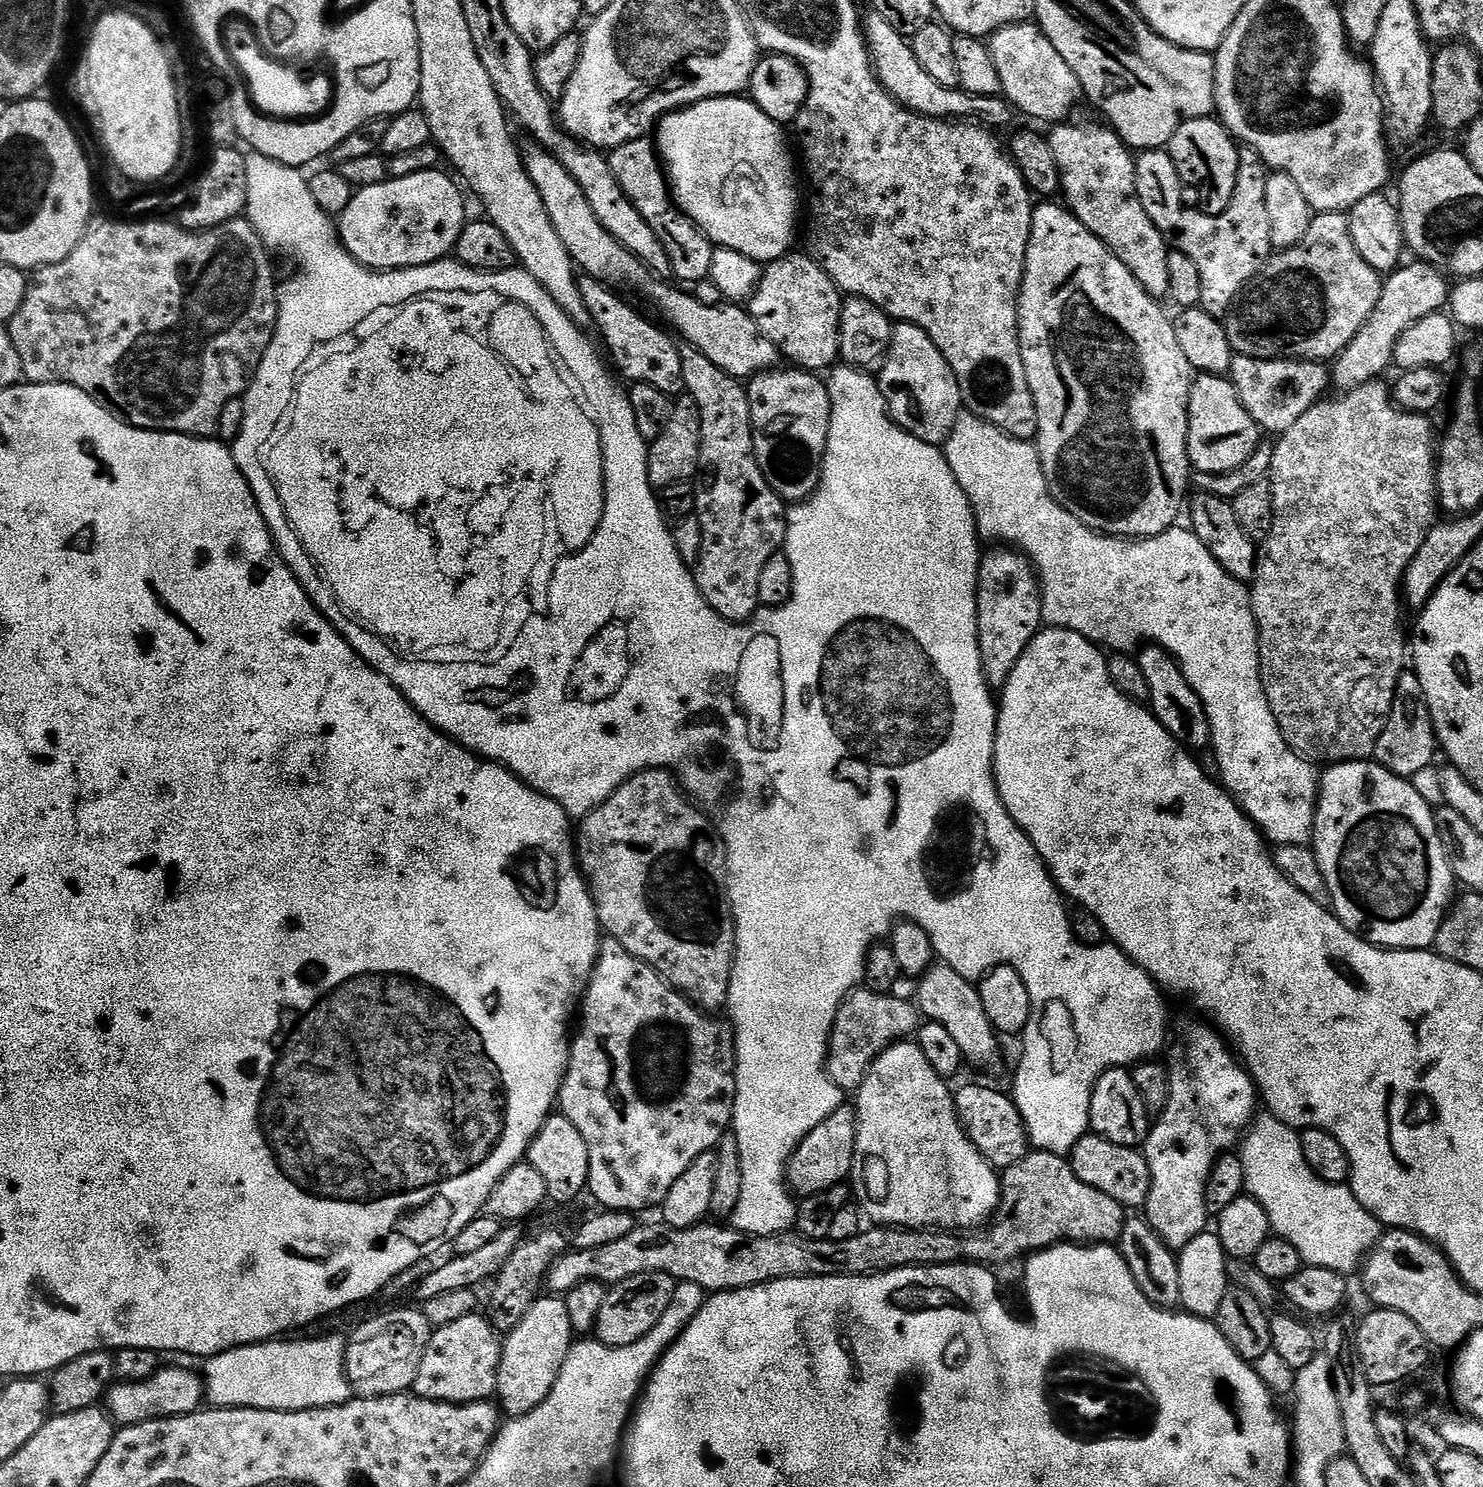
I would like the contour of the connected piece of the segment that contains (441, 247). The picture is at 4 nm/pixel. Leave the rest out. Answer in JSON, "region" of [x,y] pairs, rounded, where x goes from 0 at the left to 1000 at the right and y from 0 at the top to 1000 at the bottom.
{"region":[[[292,114],[289,116],[278,116],[275,119],[268,119],[267,120],[262,120],[259,121],[255,125],[247,125],[242,127],[238,131],[236,139],[233,139],[233,141],[228,147],[228,158],[229,163],[231,164],[233,169],[240,174],[242,178],[245,178],[246,180],[252,182],[266,182],[268,180],[281,180],[282,179],[287,179],[292,178],[293,175],[299,175],[307,167],[309,163],[309,157],[313,153],[314,146],[313,146],[313,132],[310,130],[311,124],[307,120],[304,121],[301,116],[297,114]]]}

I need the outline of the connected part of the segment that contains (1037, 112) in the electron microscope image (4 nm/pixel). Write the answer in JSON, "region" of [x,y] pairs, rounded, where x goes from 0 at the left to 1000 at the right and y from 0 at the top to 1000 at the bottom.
{"region":[[[691,15],[689,16],[682,16],[678,19],[674,19],[670,22],[666,28],[668,34],[668,39],[670,39],[670,45],[673,46],[674,53],[674,61],[676,67],[682,71],[686,76],[694,78],[696,81],[702,81],[706,85],[711,85],[721,80],[720,75],[726,70],[726,67],[729,67],[730,60],[727,55],[727,50],[719,44],[719,41],[716,40],[716,36],[711,34],[711,30],[708,29],[708,26],[698,15]]]}

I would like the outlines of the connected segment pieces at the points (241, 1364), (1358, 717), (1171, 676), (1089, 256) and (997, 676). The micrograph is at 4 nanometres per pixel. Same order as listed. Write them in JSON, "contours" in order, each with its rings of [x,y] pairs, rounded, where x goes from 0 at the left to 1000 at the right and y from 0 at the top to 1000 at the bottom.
{"contours":[[[[213,898],[211,901],[197,901],[200,900],[184,900],[174,904],[167,904],[156,907],[146,912],[137,915],[136,927],[138,941],[144,947],[171,947],[171,948],[187,948],[200,950],[233,944],[238,941],[237,929],[232,921],[232,912],[235,902],[229,898]]],[[[924,256],[922,258],[908,262],[902,269],[893,268],[887,272],[861,295],[863,297],[860,297],[858,302],[856,325],[859,351],[856,354],[856,359],[849,367],[847,386],[843,393],[847,423],[850,424],[850,455],[856,477],[859,477],[859,483],[866,492],[867,499],[879,511],[884,511],[888,515],[927,509],[929,496],[939,479],[941,459],[948,451],[948,425],[947,428],[947,420],[944,418],[947,387],[953,373],[956,373],[956,367],[962,364],[962,359],[970,350],[970,304],[968,301],[960,299],[961,280],[956,277],[944,276],[939,270],[937,259],[931,258],[933,257]]],[[[782,434],[769,435],[767,443],[770,454],[773,455],[773,461],[775,461],[773,473],[777,479],[781,483],[781,486],[784,486],[786,492],[799,503],[802,504],[814,504],[817,497],[816,486],[813,483],[811,469],[808,469],[802,459],[800,459],[800,453],[797,453],[794,445],[786,436]]],[[[701,136],[696,141],[696,154],[695,163],[692,165],[690,186],[688,193],[688,204],[686,204],[688,215],[688,237],[689,246],[692,246],[692,257],[695,257],[695,265],[700,276],[700,289],[698,300],[701,304],[703,316],[705,319],[707,329],[709,334],[724,348],[727,348],[732,354],[746,360],[756,362],[773,362],[784,359],[794,352],[797,347],[800,334],[802,328],[802,313],[801,311],[801,268],[804,262],[805,249],[800,243],[800,238],[794,233],[794,227],[792,225],[792,219],[789,213],[782,208],[783,202],[769,192],[767,187],[751,174],[751,171],[735,157],[730,149],[719,139],[712,136]]],[[[672,367],[670,371],[664,371],[661,375],[661,391],[658,395],[658,418],[659,418],[659,434],[662,440],[662,451],[666,457],[667,463],[676,463],[681,456],[681,451],[686,448],[686,443],[695,434],[703,422],[701,414],[701,391],[696,377],[690,371],[682,367]]]]}

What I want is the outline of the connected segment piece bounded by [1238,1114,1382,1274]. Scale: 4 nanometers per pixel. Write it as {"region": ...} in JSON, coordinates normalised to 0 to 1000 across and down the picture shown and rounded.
{"region":[[[857,749],[848,750],[843,761],[835,770],[835,777],[839,785],[839,798],[841,804],[845,804],[851,811],[851,814],[854,814],[858,829],[870,835],[870,838],[875,841],[880,851],[907,857],[911,857],[914,853],[915,855],[919,851],[925,839],[931,834],[932,824],[918,812],[909,796],[895,796],[886,790],[886,787],[883,787],[878,776],[878,768],[875,759],[869,759]]]}

